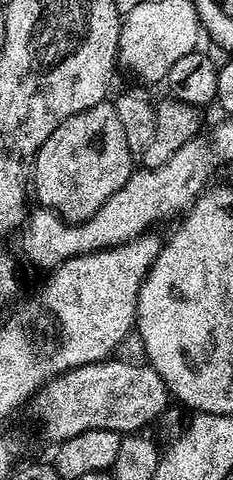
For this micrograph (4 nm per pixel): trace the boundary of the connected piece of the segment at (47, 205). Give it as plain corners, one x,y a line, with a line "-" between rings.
104,101
93,105
84,111
73,113
41,145
41,149
35,154
35,161
31,164
31,178
29,180
30,190
40,208
55,211
66,223
83,223
93,213
97,213
117,189
129,181
133,170
133,156
129,145
125,141
125,129
121,126
121,120
117,118
117,109
114,102

